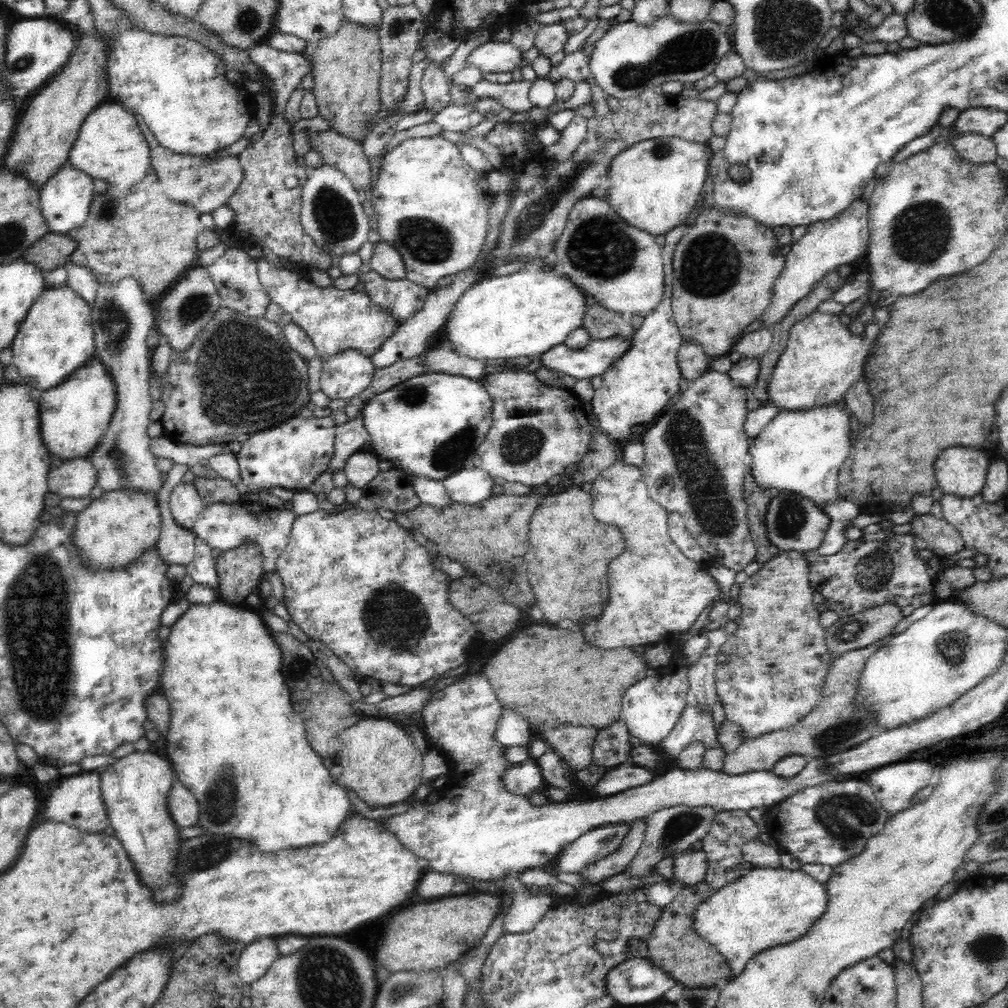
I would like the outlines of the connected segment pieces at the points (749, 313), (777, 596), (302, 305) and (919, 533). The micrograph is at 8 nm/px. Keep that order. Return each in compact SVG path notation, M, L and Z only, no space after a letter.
M712 207L704 209L684 232L674 248L672 258L674 270L671 307L683 342L699 342L710 361L727 356L734 350L744 328L760 319L768 308L773 283L784 269L784 256L780 248L772 229L752 217L720 213L720 209Z
M779 549L778 554L767 560L756 574L749 576L748 579L740 585L739 603L741 604L741 622L737 629L728 635L727 641L721 646L720 652L717 656L718 664L716 665L715 685L717 692L717 700L722 703L724 708L725 718L731 720L732 724L737 724L741 728L742 741L755 738L758 735L769 734L774 730L782 730L792 724L796 724L798 720L804 718L806 714L814 706L816 700L820 698L820 686L824 682L824 676L828 674L834 658L830 656L830 649L826 643L826 627L820 625L820 612L816 609L812 601L812 594L814 589L810 586L808 581L808 561L804 560L806 553L801 553L795 550Z
M265 257L256 258L256 265L259 282L268 292L271 302L280 305L292 316L292 323L306 332L322 361L345 350L357 350L371 357L400 328L400 320L372 303L372 296L366 291L318 287L310 282L306 273L300 277L296 272L276 268Z
M931 513L915 514L909 521L912 524L912 534L926 541L928 549L940 559L950 558L963 548L963 540L953 524Z

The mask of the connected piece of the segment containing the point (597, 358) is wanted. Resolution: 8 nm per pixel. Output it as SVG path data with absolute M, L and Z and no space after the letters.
M612 338L612 339L591 339L584 348L572 350L565 343L553 346L550 350L543 352L537 357L540 358L542 367L549 368L582 380L582 378L592 378L593 376L602 376L605 370L610 369L612 362L619 360L623 354L634 345L634 338Z

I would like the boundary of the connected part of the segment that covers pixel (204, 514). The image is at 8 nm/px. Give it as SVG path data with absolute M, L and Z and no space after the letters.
M239 501L234 504L214 503L205 505L200 511L191 531L210 548L218 548L221 551L235 549L244 542L256 542L260 547L261 556L264 557L262 568L267 573L275 570L278 557L291 538L291 528L296 517L293 509L286 511L283 508L269 508L263 505L260 514L251 514Z

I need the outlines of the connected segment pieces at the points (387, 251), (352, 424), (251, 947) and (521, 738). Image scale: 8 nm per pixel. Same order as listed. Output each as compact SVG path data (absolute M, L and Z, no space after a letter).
M378 241L369 264L372 270L388 280L404 280L406 278L406 266L402 256L390 243Z
M363 406L352 421L337 425L335 430L335 453L328 462L328 472L340 470L352 454L366 444L368 432L363 423Z
M259 938L247 944L237 962L237 973L243 984L252 984L266 974L268 967L279 957L277 942Z
M503 707L496 727L496 743L508 747L528 747L534 738L533 729L534 726L530 726L522 716L518 716L510 708Z

